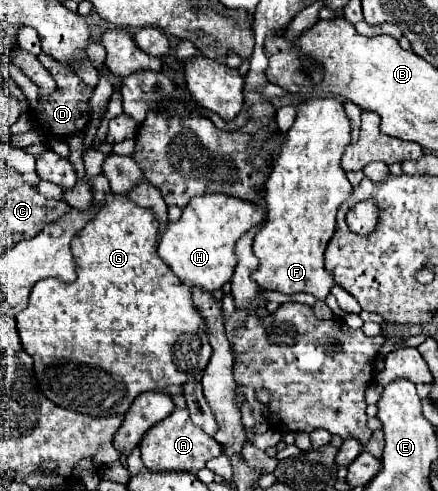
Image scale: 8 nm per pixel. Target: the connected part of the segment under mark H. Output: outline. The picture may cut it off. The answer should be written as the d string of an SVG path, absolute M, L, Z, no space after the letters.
M203 195L195 197L182 210L181 217L175 223L169 223L161 241L159 257L169 265L169 269L183 283L203 287L205 291L221 289L233 275L235 243L251 229L263 223L263 211L255 203L235 199L231 195Z

